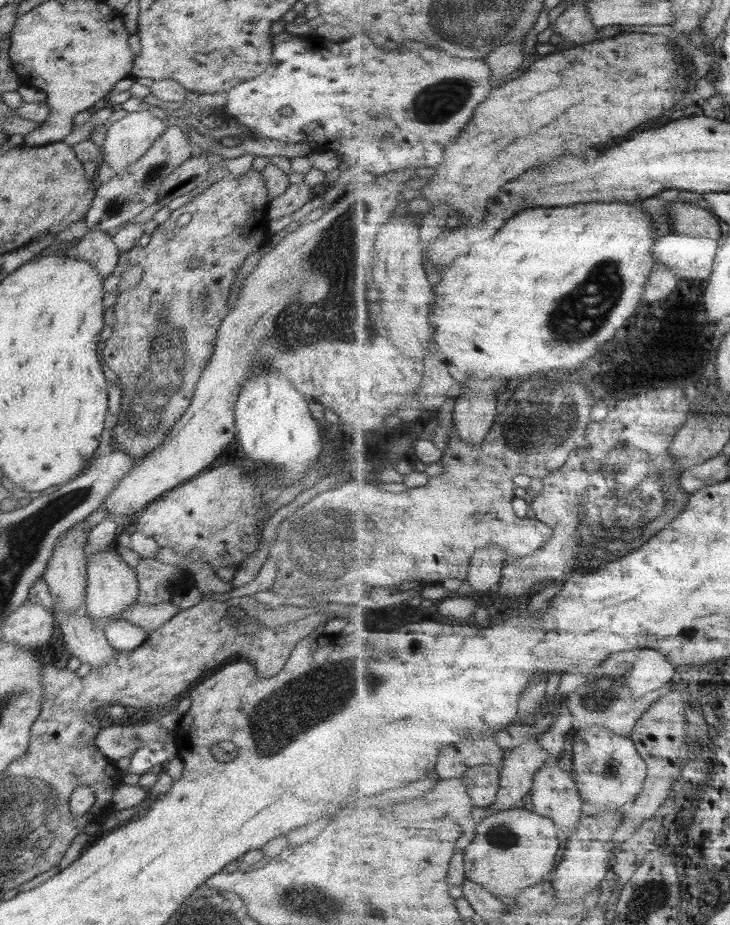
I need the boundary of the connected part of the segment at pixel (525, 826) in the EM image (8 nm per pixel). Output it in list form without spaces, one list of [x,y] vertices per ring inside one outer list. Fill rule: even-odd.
[[[516,807],[495,812],[476,827],[477,837],[465,850],[467,878],[483,884],[496,896],[518,896],[520,891],[544,882],[546,874],[558,869],[561,828],[554,819]]]

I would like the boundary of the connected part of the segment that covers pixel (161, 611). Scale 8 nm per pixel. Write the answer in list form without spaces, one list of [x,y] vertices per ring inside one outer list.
[[[163,602],[157,604],[134,604],[130,608],[126,608],[120,619],[132,622],[134,626],[142,628],[144,634],[152,632],[168,623],[168,620],[178,614],[178,606],[172,602]]]

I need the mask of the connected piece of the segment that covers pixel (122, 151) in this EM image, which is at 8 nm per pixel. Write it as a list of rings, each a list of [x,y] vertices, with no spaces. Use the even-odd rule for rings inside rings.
[[[152,109],[128,113],[126,117],[114,123],[106,133],[103,163],[108,164],[117,173],[121,173],[132,162],[140,160],[146,154],[167,126],[166,122],[160,120],[158,116],[154,116]]]

